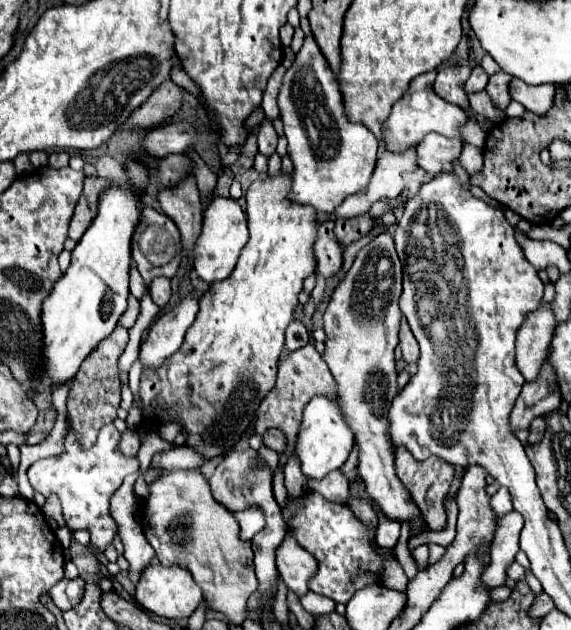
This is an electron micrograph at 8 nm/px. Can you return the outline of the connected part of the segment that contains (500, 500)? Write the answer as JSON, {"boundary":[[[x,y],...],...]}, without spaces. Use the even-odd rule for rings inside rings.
{"boundary":[[[500,486],[498,492],[490,496],[490,506],[492,506],[492,512],[494,512],[496,522],[498,522],[504,514],[512,512],[512,498],[510,498],[510,492],[508,492],[504,486]]]}

